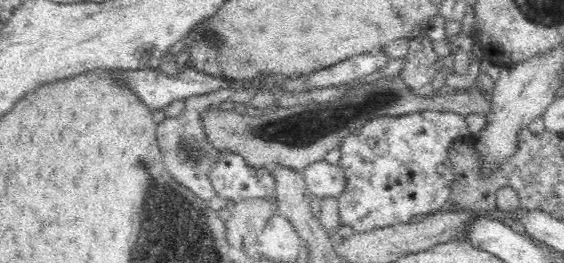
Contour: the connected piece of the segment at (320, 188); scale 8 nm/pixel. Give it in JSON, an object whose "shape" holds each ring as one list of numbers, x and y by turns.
{"shape":[[325,160,311,163,301,171,301,177,307,190,321,199,325,197,339,199,347,185,345,172,339,165,330,165]]}

